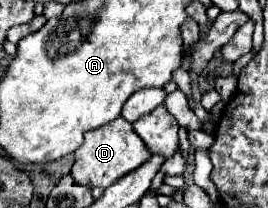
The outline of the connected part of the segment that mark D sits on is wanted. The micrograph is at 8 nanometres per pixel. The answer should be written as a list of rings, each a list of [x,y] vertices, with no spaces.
[[[118,117],[110,125],[88,131],[84,135],[84,143],[78,147],[78,151],[74,151],[74,165],[70,175],[78,185],[106,189],[114,185],[118,179],[122,179],[124,175],[138,169],[148,159],[150,159],[150,153],[142,143],[142,139],[138,139],[136,131],[124,117]]]

